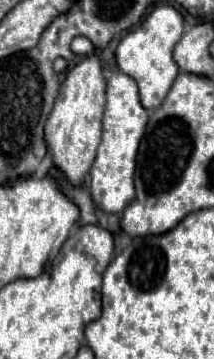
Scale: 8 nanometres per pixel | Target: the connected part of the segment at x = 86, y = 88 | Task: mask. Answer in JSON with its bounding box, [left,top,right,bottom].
[45,56,107,184]

